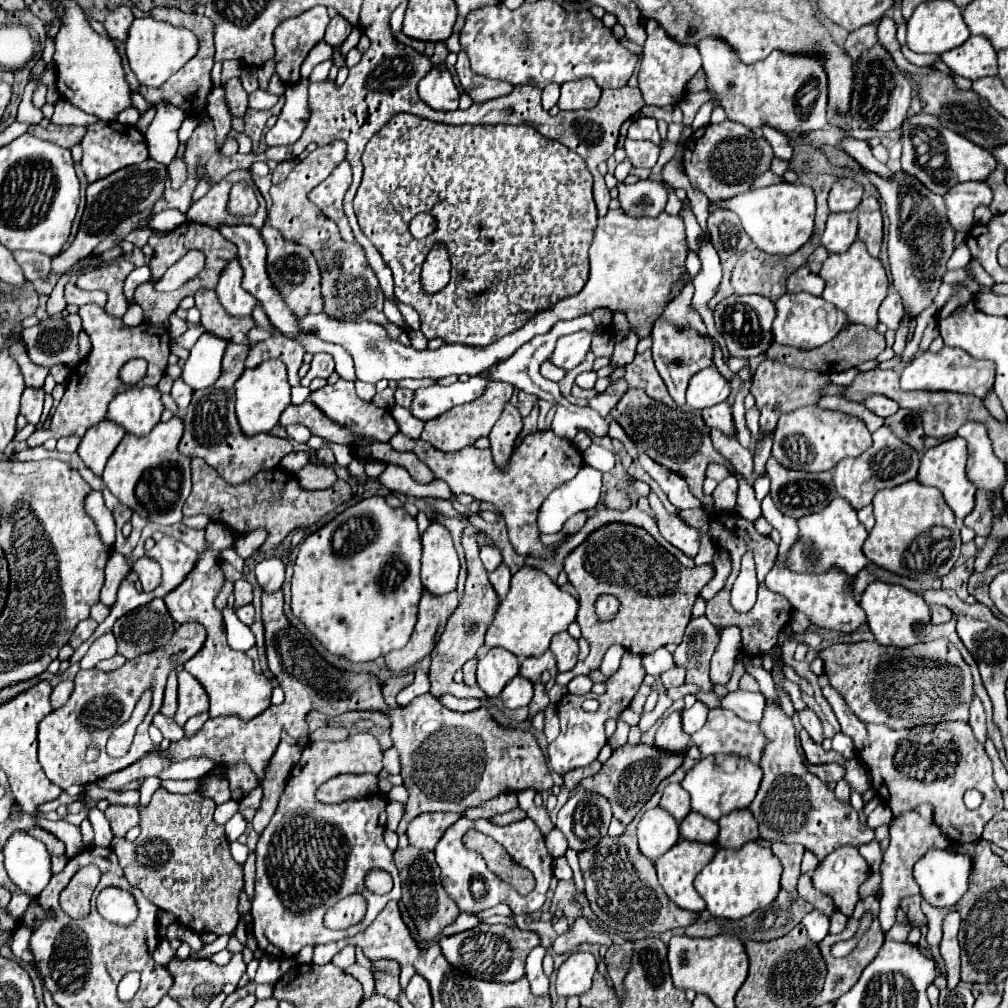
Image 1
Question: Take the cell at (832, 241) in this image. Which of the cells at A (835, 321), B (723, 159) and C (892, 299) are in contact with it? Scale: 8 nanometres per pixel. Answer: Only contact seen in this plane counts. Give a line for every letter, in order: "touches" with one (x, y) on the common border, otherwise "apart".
A: apart
B: apart
C: apart

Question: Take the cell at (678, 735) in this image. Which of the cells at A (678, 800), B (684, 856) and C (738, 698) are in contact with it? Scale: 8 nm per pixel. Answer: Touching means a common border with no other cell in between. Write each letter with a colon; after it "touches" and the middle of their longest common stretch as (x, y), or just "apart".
A: apart
B: apart
C: apart

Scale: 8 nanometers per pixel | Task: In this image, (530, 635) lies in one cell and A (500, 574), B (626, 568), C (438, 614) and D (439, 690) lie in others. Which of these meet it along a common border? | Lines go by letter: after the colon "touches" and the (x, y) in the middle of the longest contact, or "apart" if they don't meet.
A: touches (508, 589)
B: touches (577, 609)
C: apart
D: touches (490, 621)

